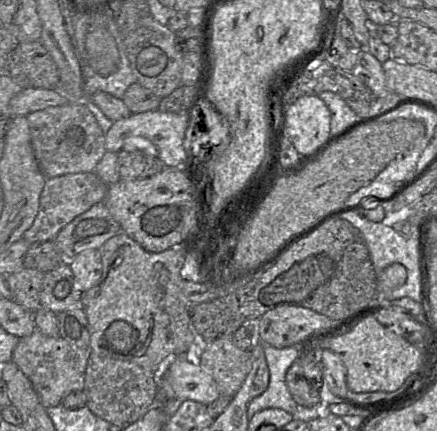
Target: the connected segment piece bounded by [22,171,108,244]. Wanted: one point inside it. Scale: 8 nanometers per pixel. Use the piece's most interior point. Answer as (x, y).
(63, 198)

